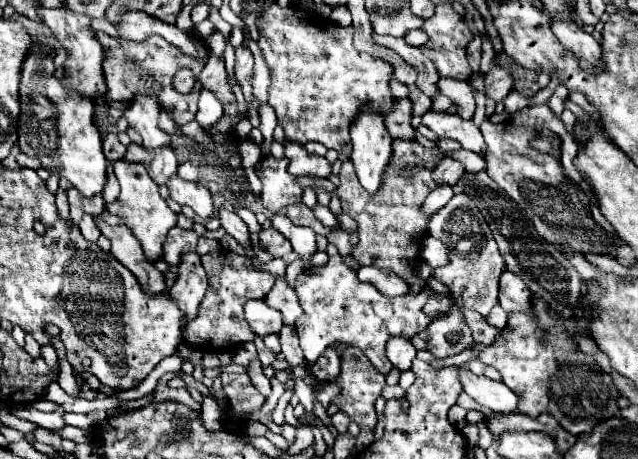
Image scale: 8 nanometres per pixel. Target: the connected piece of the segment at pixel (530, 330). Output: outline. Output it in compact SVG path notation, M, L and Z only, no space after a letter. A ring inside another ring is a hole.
M534 299L532 305L538 321L532 321L526 313L512 313L506 329L502 331L502 337L494 345L482 349L478 359L496 367L502 375L502 381L520 397L516 409L518 413L528 417L548 413L562 429L572 435L590 433L596 423L618 413L618 389L614 387L608 373L590 371L590 367L581 365L576 341L570 339L562 329L566 323L578 321L578 317L550 317L548 305L540 299ZM558 409L564 415L558 415Z

